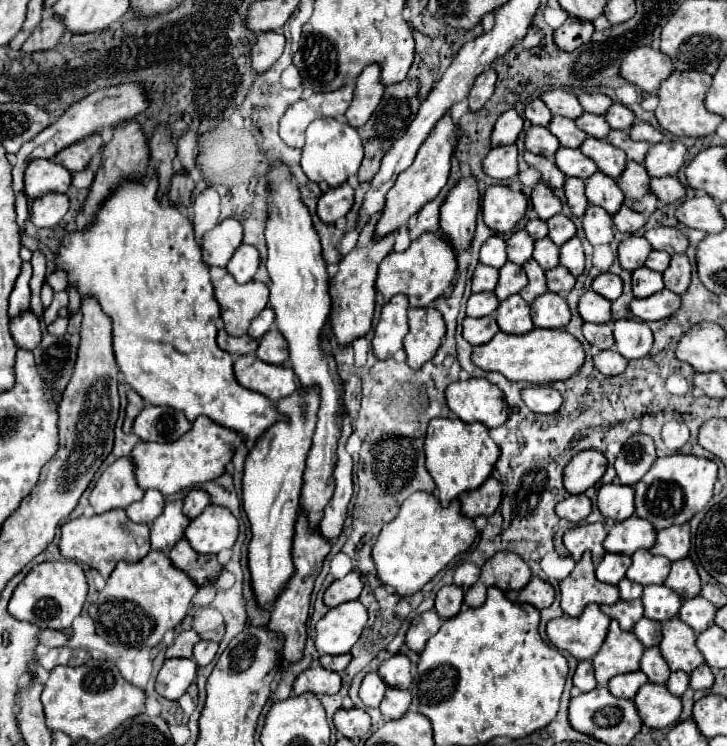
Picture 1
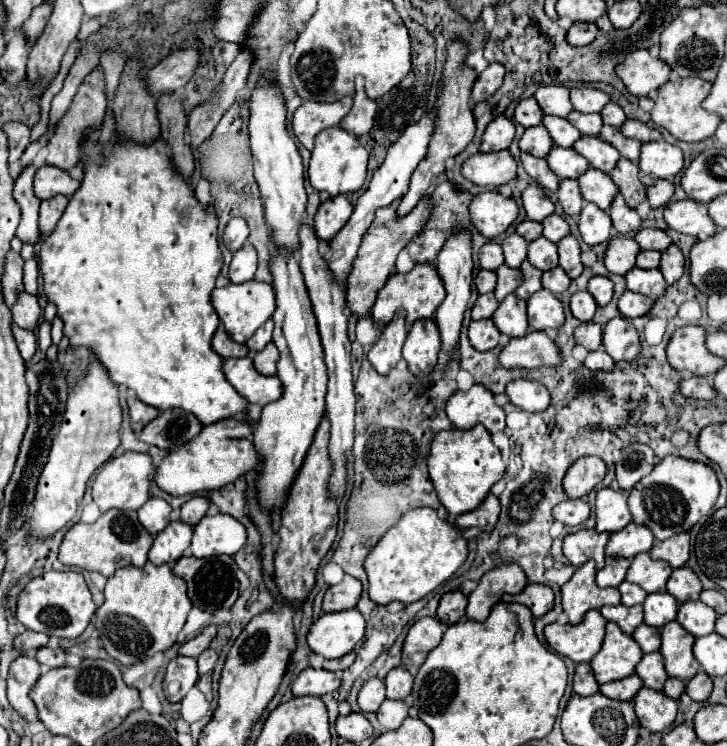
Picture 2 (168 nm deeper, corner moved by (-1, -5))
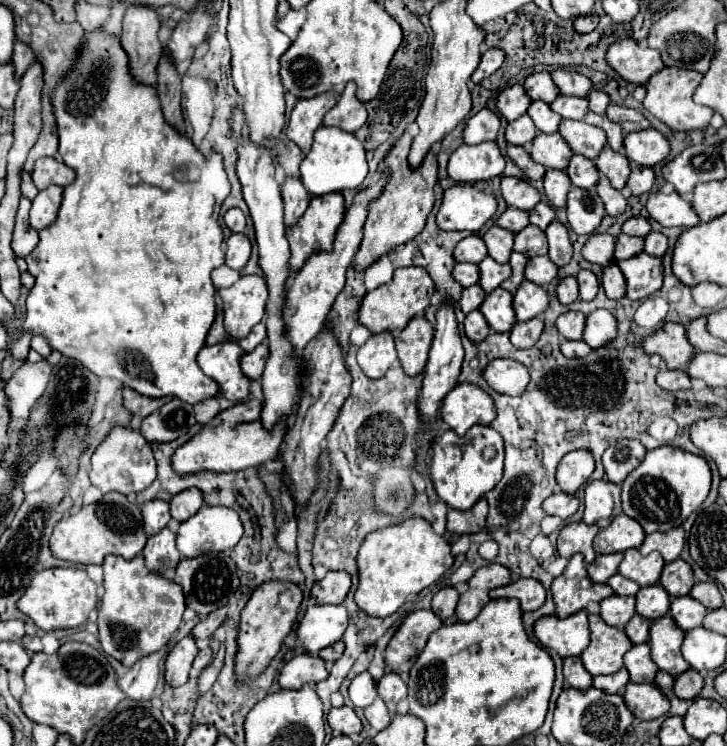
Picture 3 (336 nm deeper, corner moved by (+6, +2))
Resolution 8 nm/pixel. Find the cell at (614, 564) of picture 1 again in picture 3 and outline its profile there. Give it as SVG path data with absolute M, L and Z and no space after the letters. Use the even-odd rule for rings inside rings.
M612 553L612 555L598 555L594 563L588 565L588 577L594 583L606 583L614 573L618 573L618 565L622 561L624 553Z

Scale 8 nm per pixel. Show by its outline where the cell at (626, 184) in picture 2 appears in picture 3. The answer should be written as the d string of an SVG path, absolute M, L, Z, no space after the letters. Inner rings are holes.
M604 145L594 163L598 171L610 179L610 185L614 189L624 189L626 179L630 175L630 161L624 157L624 153L612 151L608 145Z

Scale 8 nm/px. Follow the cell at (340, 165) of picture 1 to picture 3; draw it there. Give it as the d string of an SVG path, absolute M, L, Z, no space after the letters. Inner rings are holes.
M322 127L318 129L318 133L314 133L312 149L304 157L300 165L300 173L302 173L300 179L304 187L314 197L334 193L334 191L344 191L344 189L356 189L368 173L364 147L354 135L346 131L338 131L336 127Z

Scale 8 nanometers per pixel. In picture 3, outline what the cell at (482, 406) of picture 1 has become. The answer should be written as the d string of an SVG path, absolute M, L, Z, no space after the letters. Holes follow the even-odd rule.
M460 383L442 401L442 419L464 435L472 425L490 425L496 417L492 397L480 387Z

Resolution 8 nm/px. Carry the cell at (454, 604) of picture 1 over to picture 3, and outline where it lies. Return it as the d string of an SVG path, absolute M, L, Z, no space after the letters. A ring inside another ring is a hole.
M444 587L440 589L434 597L432 597L432 611L444 621L448 617L454 615L456 605L458 605L458 597L460 593L454 587Z

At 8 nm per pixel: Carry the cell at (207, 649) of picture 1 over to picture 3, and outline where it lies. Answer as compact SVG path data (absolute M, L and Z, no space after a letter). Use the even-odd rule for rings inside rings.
M210 647L200 649L200 651L198 651L198 657L194 659L194 671L200 673L200 671L210 663L210 661L212 661L212 651L210 651Z

